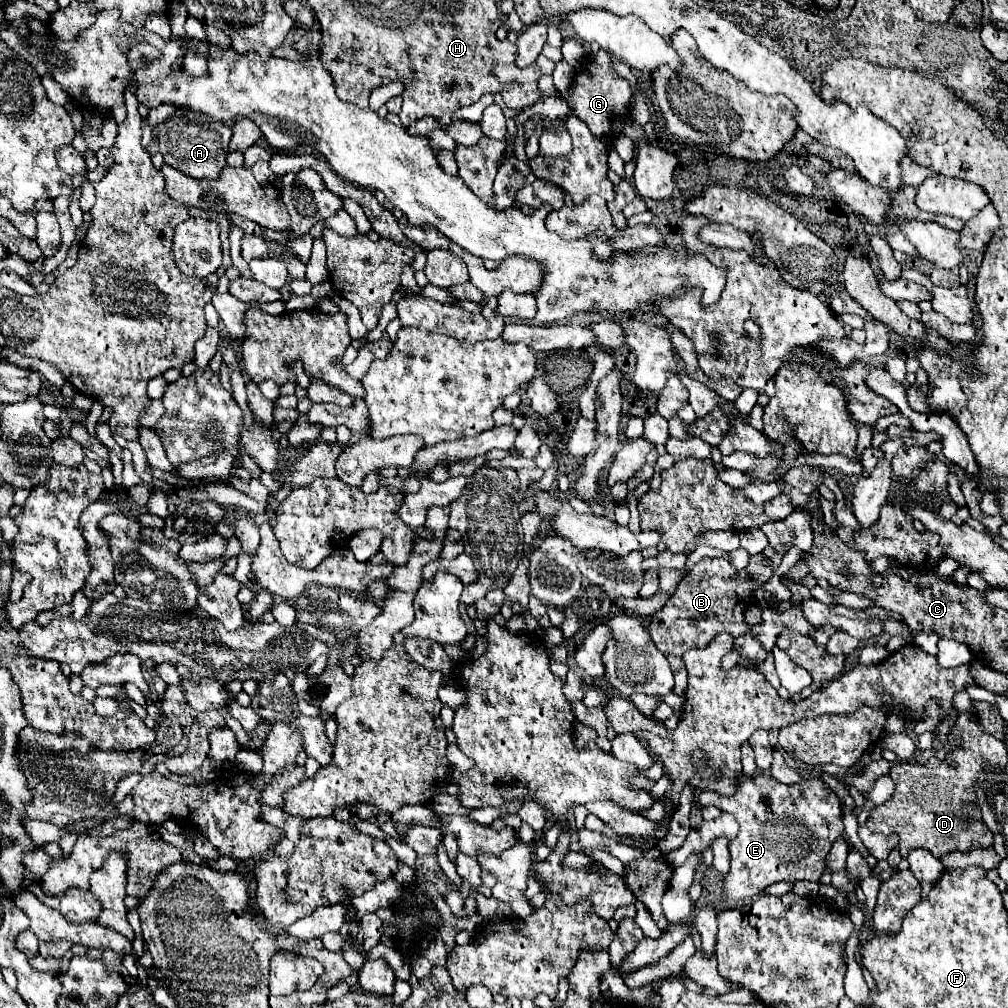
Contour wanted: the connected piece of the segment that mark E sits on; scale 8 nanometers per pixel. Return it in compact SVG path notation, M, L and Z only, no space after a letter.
M759 773L743 779L731 797L701 791L695 793L695 801L701 805L711 803L733 815L739 823L739 833L729 845L731 873L723 879L725 897L739 903L749 901L777 881L819 881L831 845L843 835L840 800L821 783L819 789L812 784L811 790L811 781L783 785L771 775Z

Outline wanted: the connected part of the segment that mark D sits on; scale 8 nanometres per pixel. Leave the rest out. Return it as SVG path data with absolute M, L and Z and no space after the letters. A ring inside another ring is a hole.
M969 713L959 714L949 739L953 737L963 741L961 749L947 755L947 759L955 759L957 767L951 767L949 761L941 763L937 757L931 757L925 763L893 765L889 775L895 783L895 793L883 805L873 807L867 819L867 827L873 833L899 833L899 853L903 859L907 859L907 855L919 847L933 853L933 857L943 857L951 851L969 851L993 845L993 833L981 819L973 785L979 781L985 789L991 789L995 785L995 777L997 785L1001 779L1005 779L1005 775L999 771L1007 765L1005 743L981 733L981 727ZM981 761L989 761L993 771L985 771Z

